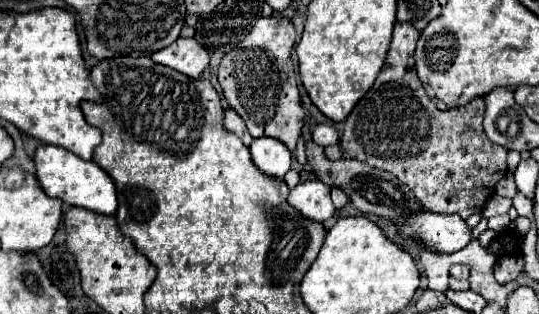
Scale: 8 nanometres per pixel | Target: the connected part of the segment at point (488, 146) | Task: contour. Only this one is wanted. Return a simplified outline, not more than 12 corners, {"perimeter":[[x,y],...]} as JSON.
{"perimeter":[[395,24],[339,146],[467,220],[505,176],[483,98],[439,110]]}

